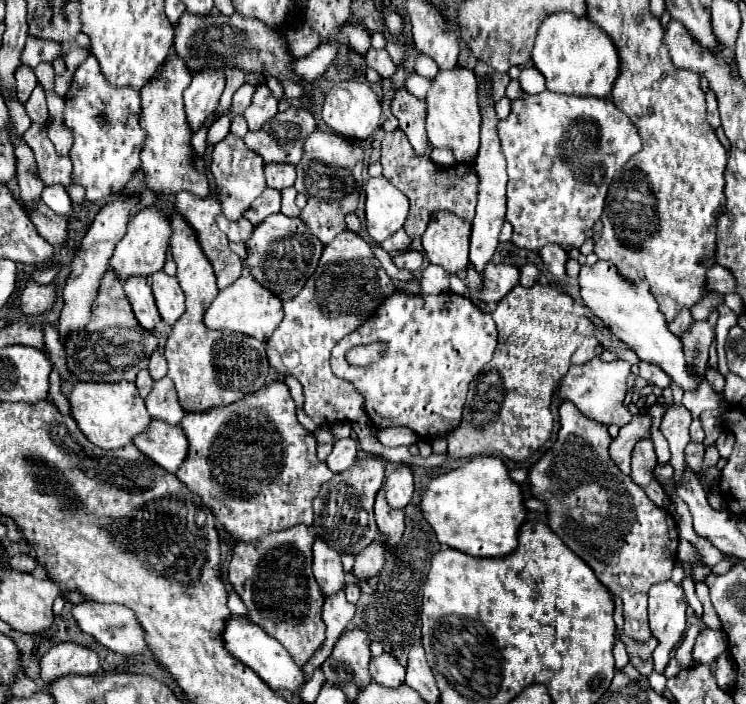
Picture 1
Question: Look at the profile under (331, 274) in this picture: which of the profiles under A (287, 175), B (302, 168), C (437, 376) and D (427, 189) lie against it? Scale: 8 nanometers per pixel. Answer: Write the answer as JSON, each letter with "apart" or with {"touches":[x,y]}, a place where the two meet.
{"A":"apart","B":{"touches":[334,237]},"C":{"touches":[342,338]},"D":"apart"}

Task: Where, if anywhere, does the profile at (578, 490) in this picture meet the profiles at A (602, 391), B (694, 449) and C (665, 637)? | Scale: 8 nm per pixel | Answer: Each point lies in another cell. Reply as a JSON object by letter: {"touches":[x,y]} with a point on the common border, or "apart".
{"A":{"touches":[584,415]},"B":"apart","C":{"touches":[647,605]}}

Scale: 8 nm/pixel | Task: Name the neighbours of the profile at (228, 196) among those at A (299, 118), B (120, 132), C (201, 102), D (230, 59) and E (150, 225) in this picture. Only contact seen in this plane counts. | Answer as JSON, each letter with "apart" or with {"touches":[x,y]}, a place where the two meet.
{"A":{"touches":[253,151]},"B":"apart","C":"apart","D":"apart","E":"apart"}

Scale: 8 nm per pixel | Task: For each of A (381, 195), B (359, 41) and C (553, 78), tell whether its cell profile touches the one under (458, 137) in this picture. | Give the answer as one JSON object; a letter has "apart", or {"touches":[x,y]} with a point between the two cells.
{"A":"apart","B":"apart","C":"apart"}

